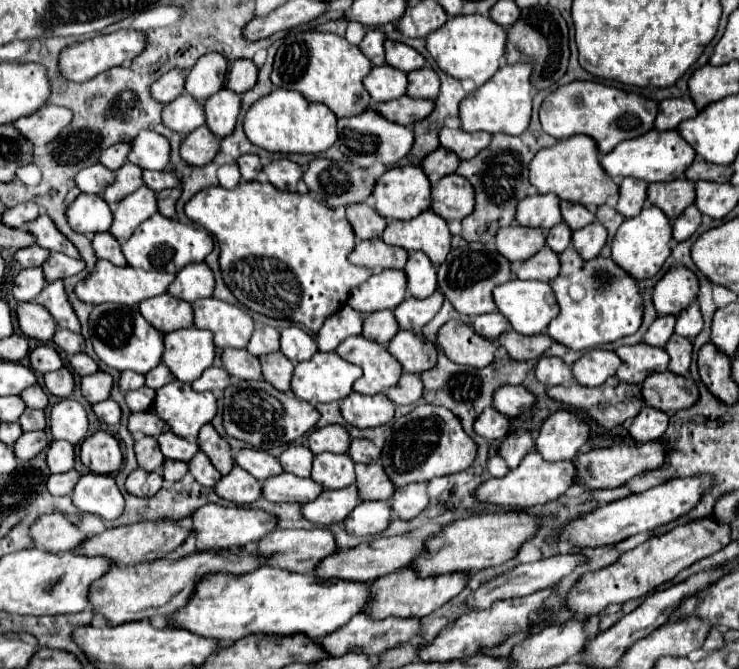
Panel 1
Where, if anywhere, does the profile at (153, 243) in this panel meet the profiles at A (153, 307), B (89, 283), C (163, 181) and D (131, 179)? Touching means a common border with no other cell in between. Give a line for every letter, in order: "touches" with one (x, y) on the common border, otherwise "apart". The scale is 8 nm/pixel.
A: apart
B: touches (150, 269)
C: apart
D: apart

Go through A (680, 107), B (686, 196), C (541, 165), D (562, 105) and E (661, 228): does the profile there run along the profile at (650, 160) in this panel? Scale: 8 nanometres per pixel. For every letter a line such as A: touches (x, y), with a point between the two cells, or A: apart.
A: touches (664, 130)
B: touches (665, 181)
C: touches (605, 170)
D: touches (627, 140)
E: apart

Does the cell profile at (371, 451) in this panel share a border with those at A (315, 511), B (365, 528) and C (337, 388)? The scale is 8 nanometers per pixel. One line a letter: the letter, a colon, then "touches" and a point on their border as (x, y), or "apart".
A: apart
B: apart
C: apart

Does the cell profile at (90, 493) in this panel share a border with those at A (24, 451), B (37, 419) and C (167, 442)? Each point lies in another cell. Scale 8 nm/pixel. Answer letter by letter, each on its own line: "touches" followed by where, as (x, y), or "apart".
A: apart
B: apart
C: apart

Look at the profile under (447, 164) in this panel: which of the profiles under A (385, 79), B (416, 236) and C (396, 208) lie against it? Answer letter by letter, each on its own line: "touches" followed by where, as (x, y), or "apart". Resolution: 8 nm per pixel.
A: apart
B: apart
C: touches (425, 173)

